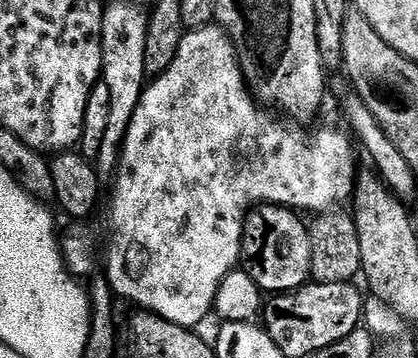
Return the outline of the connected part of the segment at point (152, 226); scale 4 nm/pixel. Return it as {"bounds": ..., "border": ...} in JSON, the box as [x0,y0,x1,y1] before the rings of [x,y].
{"bounds":[105,25,357,329],"border":[[[212,25],[210,27],[197,27],[188,30],[183,36],[181,45],[177,49],[177,57],[173,57],[173,65],[169,65],[169,69],[162,71],[160,75],[154,76],[143,88],[143,98],[137,105],[137,109],[133,113],[133,121],[129,125],[127,130],[127,136],[123,138],[123,145],[119,153],[119,162],[113,172],[113,178],[115,178],[115,188],[111,191],[111,208],[107,211],[107,231],[111,234],[111,240],[107,243],[107,275],[105,275],[106,282],[110,283],[112,292],[120,300],[128,299],[131,303],[136,303],[137,308],[142,309],[144,312],[160,315],[165,321],[169,321],[177,327],[185,327],[188,329],[198,328],[198,323],[208,314],[212,314],[215,298],[219,293],[219,286],[222,285],[223,279],[226,278],[229,272],[236,270],[240,266],[243,257],[243,228],[247,225],[247,217],[251,214],[252,210],[258,208],[260,205],[274,205],[276,207],[286,207],[296,213],[304,213],[303,211],[319,211],[315,213],[331,213],[334,207],[339,207],[351,194],[354,196],[357,191],[357,183],[355,187],[355,147],[356,144],[353,142],[350,134],[344,133],[342,135],[339,131],[334,131],[331,127],[323,127],[320,131],[306,131],[306,126],[300,125],[295,121],[288,121],[286,118],[283,119],[270,119],[266,115],[268,112],[264,110],[262,106],[257,102],[254,95],[247,90],[247,83],[243,79],[243,70],[239,64],[239,54],[235,51],[235,44],[231,42],[227,32],[218,25]]]}

